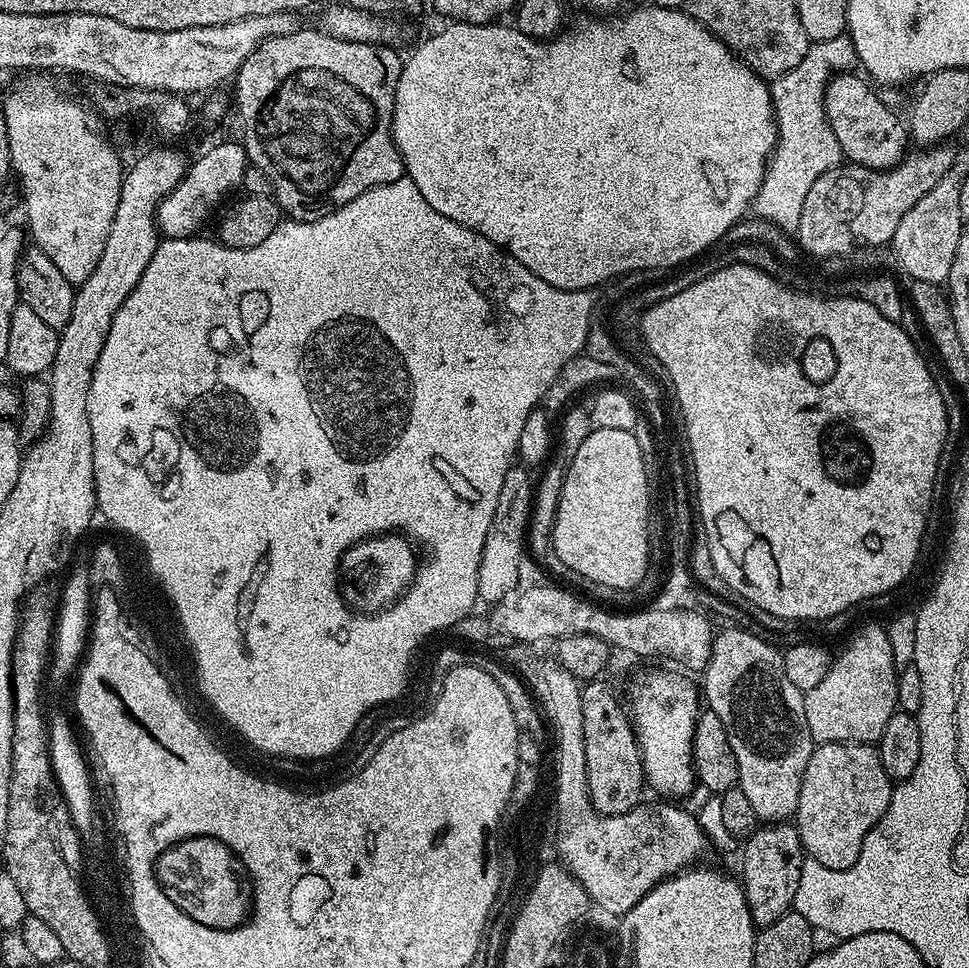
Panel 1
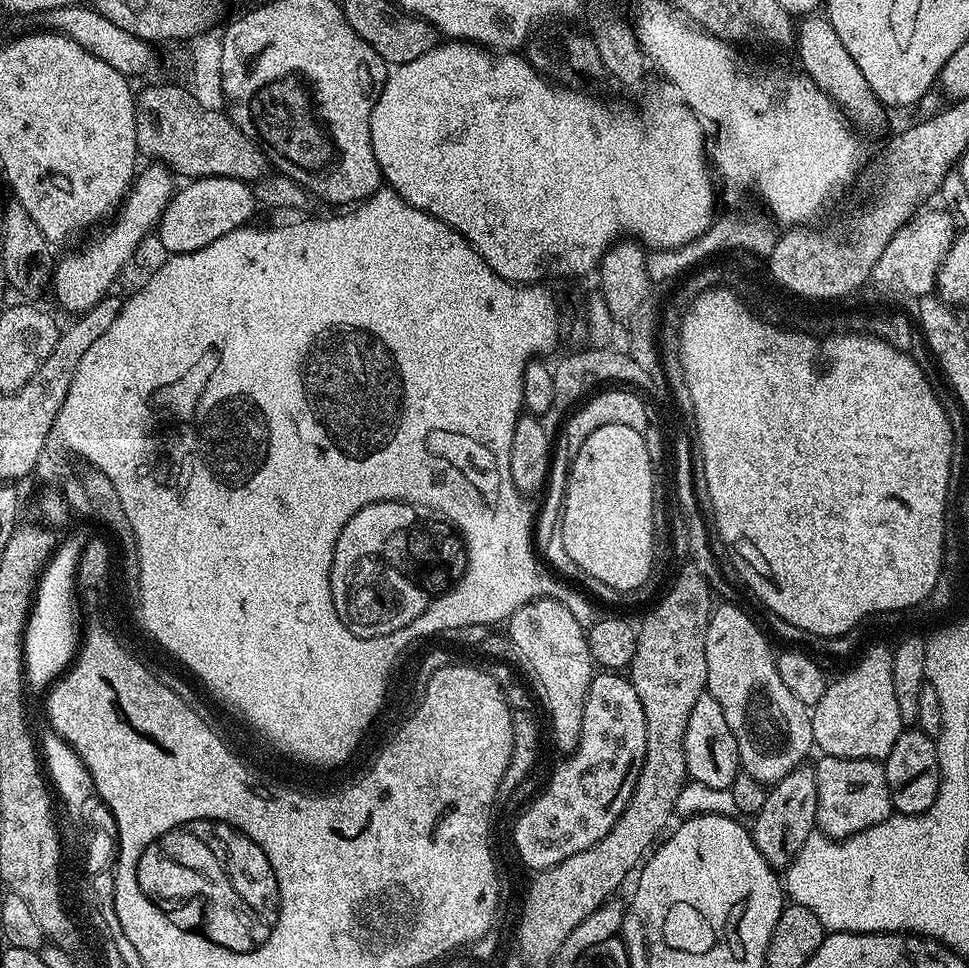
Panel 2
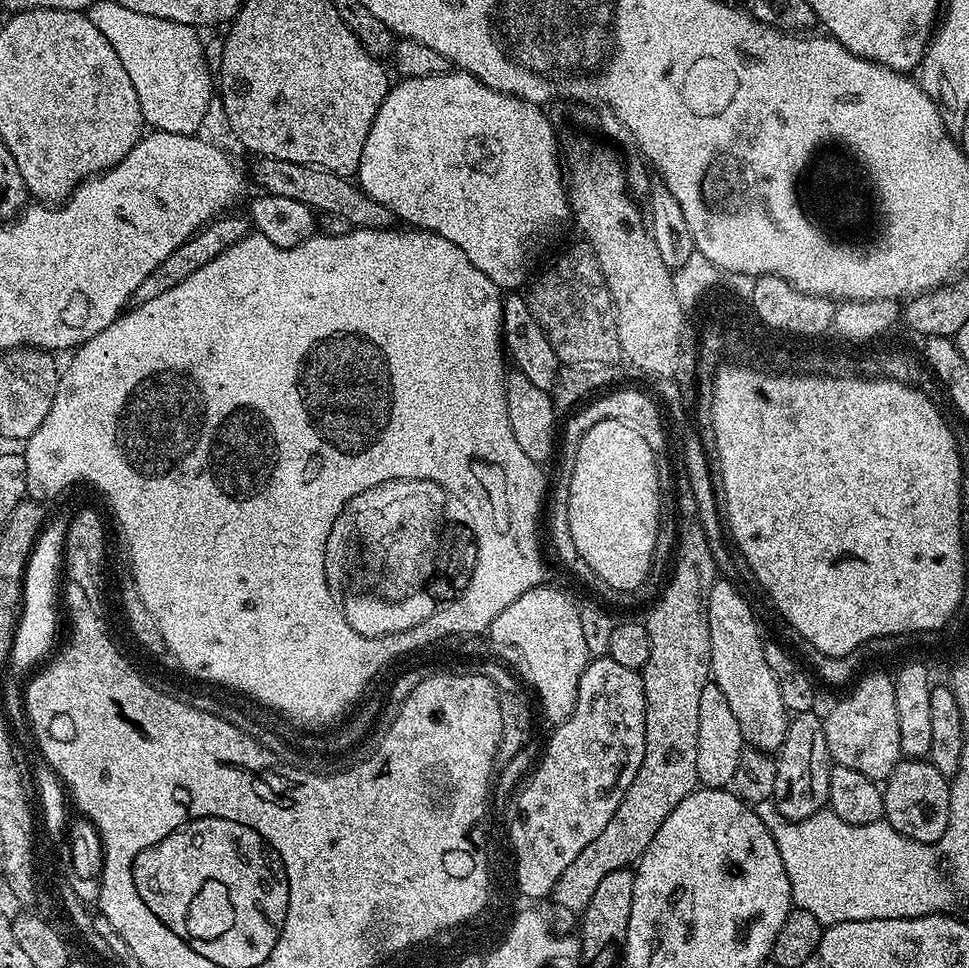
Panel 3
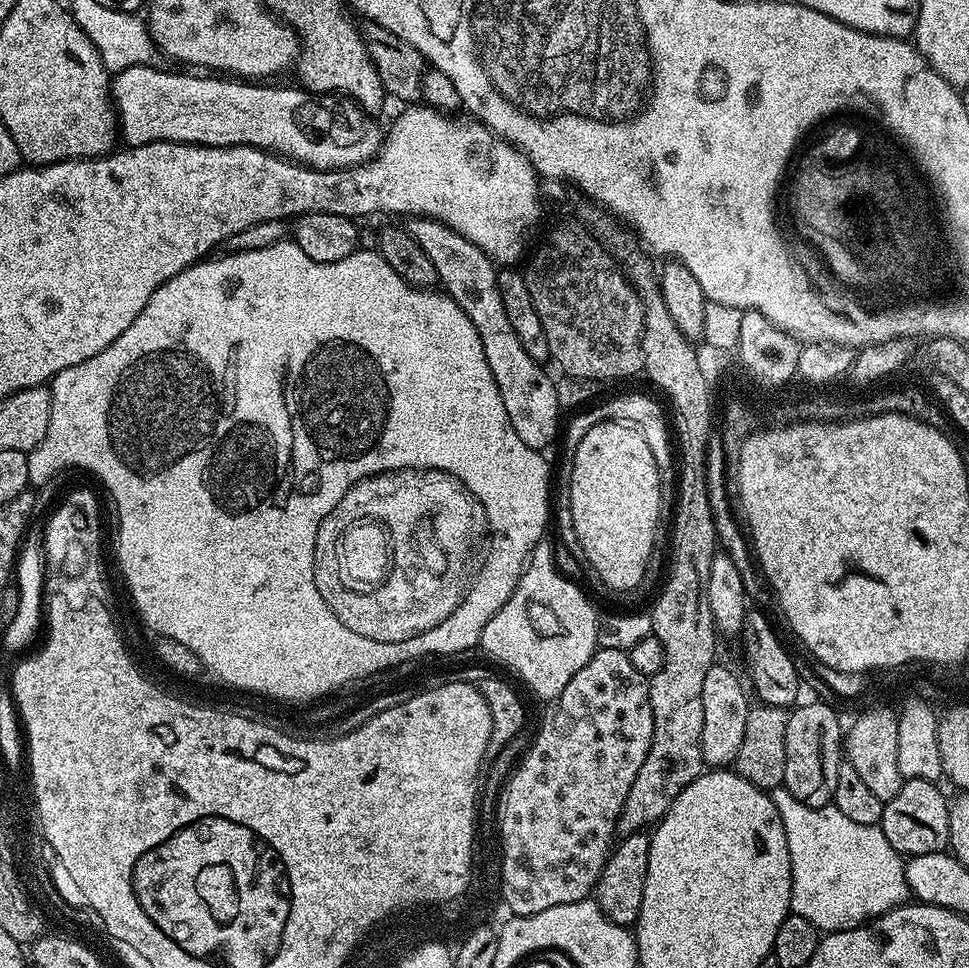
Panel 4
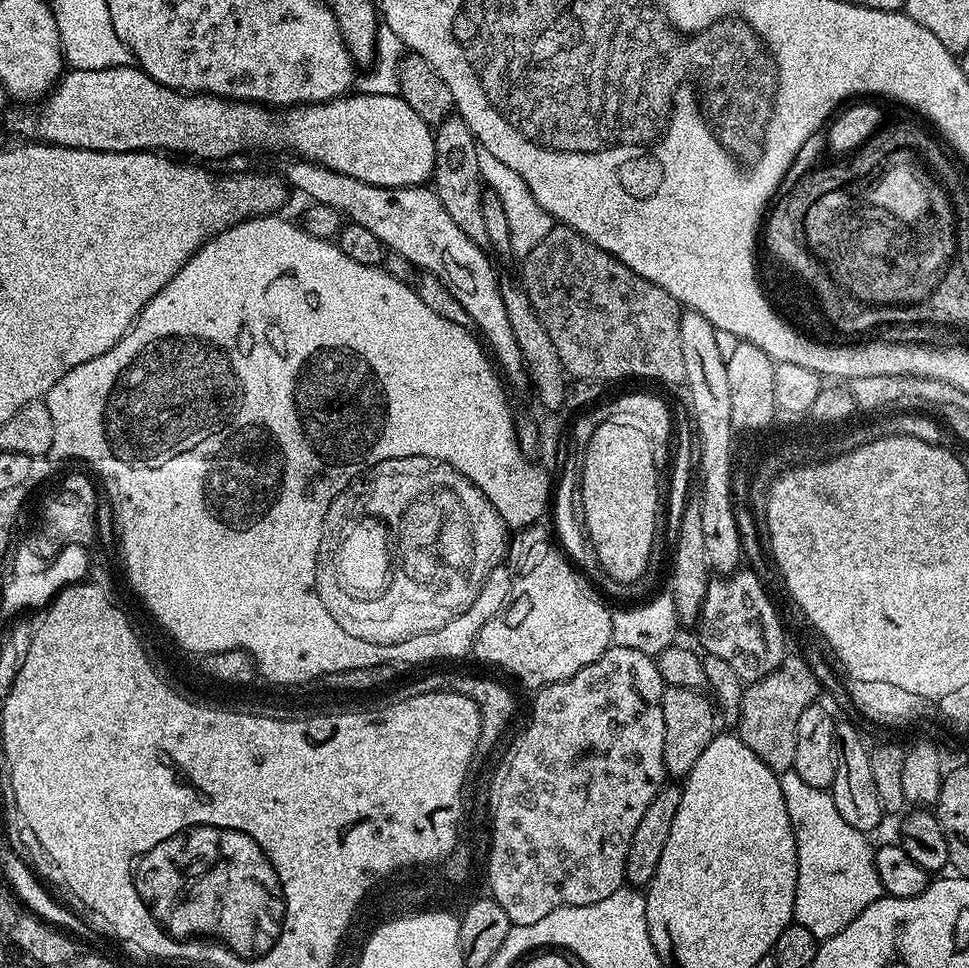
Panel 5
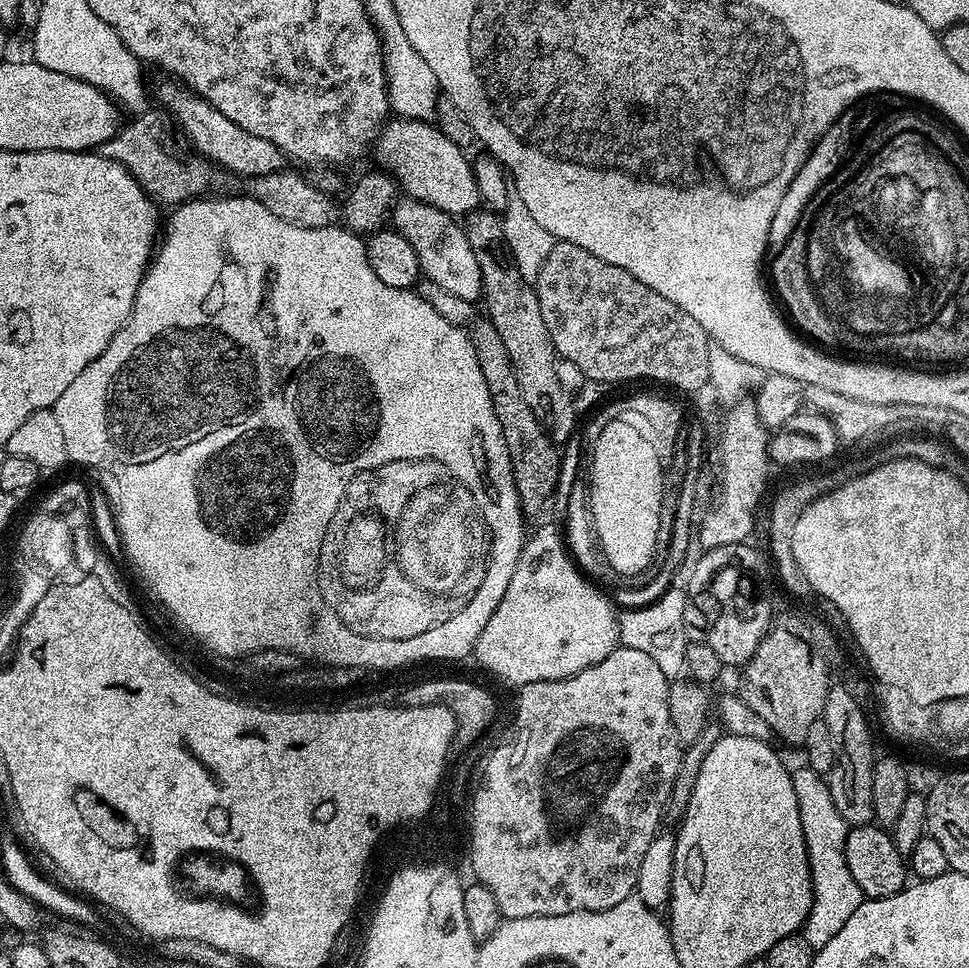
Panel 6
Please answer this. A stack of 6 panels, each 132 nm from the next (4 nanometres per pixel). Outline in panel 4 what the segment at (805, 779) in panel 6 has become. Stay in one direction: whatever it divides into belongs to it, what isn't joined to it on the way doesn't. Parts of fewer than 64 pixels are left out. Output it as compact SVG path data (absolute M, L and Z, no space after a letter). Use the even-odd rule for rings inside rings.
M782 786L770 792L774 806L778 810L778 818L782 818L782 826L786 830L786 846L790 850L790 866L792 867L792 907L791 915L806 918L819 928L821 933L841 932L847 928L858 928L869 920L886 914L891 908L899 908L909 899L904 873L905 857L886 842L886 834L875 824L859 824L846 818L835 803L821 808L806 806L798 798L794 798Z

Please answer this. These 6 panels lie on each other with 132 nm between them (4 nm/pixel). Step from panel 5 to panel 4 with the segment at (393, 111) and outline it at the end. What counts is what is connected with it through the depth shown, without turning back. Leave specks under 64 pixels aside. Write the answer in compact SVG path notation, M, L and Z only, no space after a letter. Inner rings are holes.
M139 64L123 68L121 72L115 73L110 80L110 95L116 110L116 119L118 121L118 132L125 145L137 148L150 142L178 142L179 144L201 144L202 146L250 146L251 148L263 148L265 152L275 153L277 156L285 157L298 164L306 164L310 168L321 170L339 170L341 168L357 168L367 160L373 159L379 152L382 143L382 128L375 124L373 117L365 112L355 100L347 95L340 94L313 94L299 86L293 88L267 88L264 82L245 82L240 78L221 78L216 74L192 74L196 76L187 76L187 71L176 70L180 72L163 72L157 66Z

